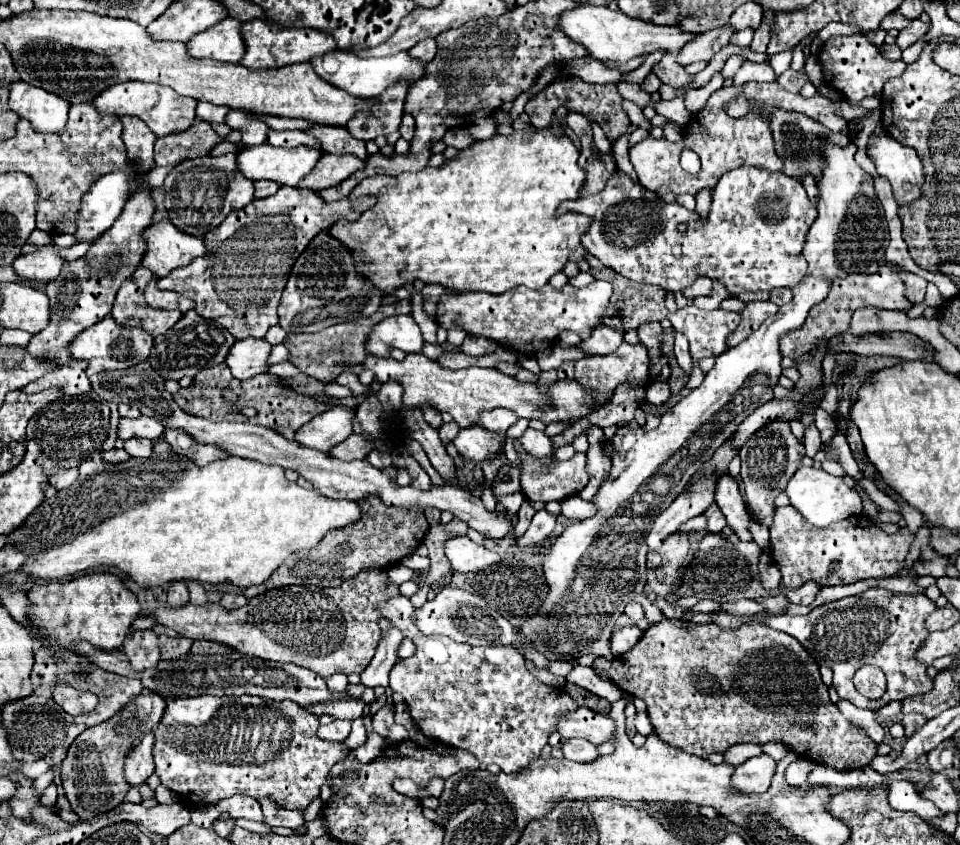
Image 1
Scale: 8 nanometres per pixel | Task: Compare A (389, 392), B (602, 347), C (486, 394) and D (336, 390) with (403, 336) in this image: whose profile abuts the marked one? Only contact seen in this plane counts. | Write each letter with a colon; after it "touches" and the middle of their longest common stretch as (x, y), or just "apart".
A: apart
B: apart
C: touches (378, 356)
D: apart

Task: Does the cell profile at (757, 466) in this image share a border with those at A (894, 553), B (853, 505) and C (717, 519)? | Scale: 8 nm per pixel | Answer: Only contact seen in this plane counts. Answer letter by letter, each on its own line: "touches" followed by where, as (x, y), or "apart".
A: touches (773, 517)
B: touches (790, 478)
C: apart

